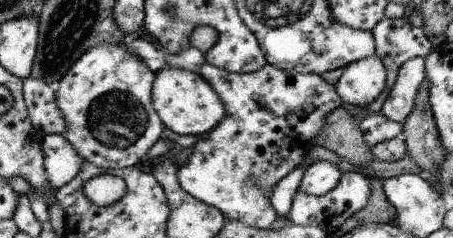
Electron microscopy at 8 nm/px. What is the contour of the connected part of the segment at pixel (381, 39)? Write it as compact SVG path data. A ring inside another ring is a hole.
M404 16L401 18L388 19L384 17L381 19L372 29L375 38L375 54L380 56L380 59L383 60L384 67L387 67L387 89L384 90L384 93L380 95L374 103L370 103L368 107L365 107L368 114L380 113L382 105L388 95L390 95L390 90L396 81L398 70L401 65L404 65L405 61L412 59L414 57L425 58L428 53L433 50L430 40L428 40L427 35L424 33L424 29L419 27L414 27L408 19Z

